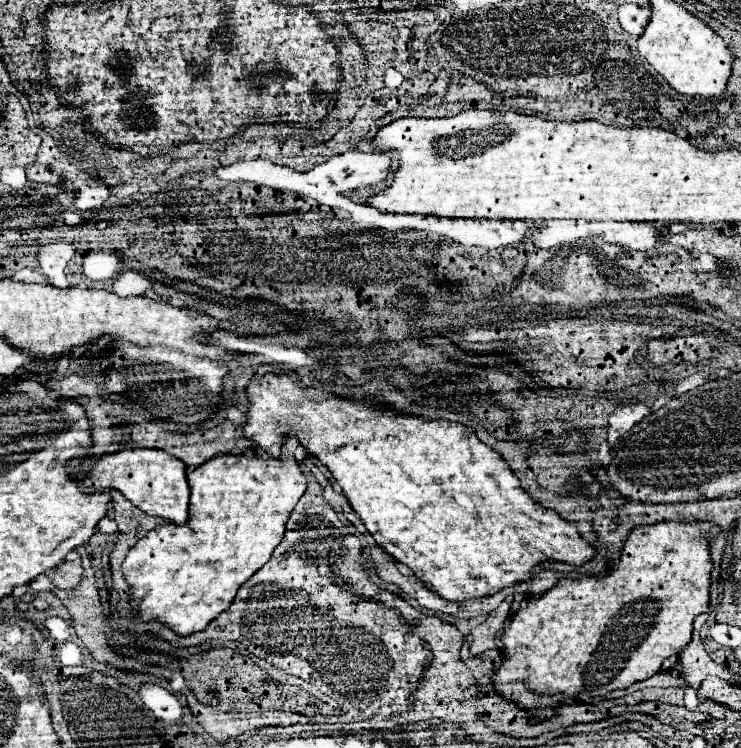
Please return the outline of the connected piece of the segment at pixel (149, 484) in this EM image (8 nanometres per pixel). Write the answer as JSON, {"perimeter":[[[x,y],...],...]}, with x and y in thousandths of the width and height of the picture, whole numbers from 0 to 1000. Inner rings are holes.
{"perimeter":[[[178,598],[159,606],[143,606],[113,635],[111,646],[116,648],[116,643],[130,654],[162,656],[181,678],[192,680],[200,689],[221,691],[224,697],[232,697],[238,702],[248,702],[254,694],[256,651],[251,646],[251,622],[224,603]]]}

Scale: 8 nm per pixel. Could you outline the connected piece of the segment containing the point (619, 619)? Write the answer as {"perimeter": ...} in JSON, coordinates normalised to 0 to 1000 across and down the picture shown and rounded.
{"perimeter":[[[885,699],[861,702],[850,710],[834,761],[815,774],[756,774],[748,787],[729,801],[715,801],[710,814],[702,814],[677,849],[680,884],[667,892],[667,924],[683,937],[707,948],[718,964],[734,964],[750,956],[750,943],[723,940],[726,929],[761,929],[775,937],[780,926],[804,924],[804,934],[818,932],[831,921],[845,921],[858,910],[885,902],[893,884],[918,876],[934,854],[934,830],[945,820],[955,820],[958,803],[958,761],[955,718],[966,718],[972,707],[961,699]]]}

